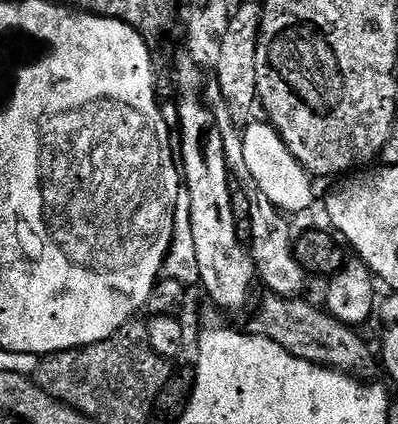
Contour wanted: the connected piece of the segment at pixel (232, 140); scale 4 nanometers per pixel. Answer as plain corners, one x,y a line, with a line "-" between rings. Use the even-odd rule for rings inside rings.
225,109
219,110
216,115
216,126
220,129
222,140
224,141
224,153
226,163
230,167
230,174
233,182
244,189
248,197
250,206
250,220
252,229
248,240
248,250
254,259
254,269
257,278
267,288
267,292
273,295
282,295
286,299
293,299
303,294
302,290
306,287
307,272
302,270
302,266
296,261
294,256
295,236
290,235
290,227
286,224
287,216
264,197
260,185
248,173
248,164
244,161
244,145
242,144
242,131
234,127

